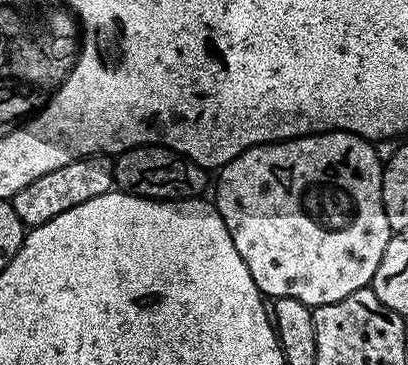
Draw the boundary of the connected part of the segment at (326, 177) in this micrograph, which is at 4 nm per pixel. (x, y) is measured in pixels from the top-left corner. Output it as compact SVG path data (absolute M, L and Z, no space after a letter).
M320 132L313 136L298 136L294 140L283 140L272 144L257 144L246 152L240 153L232 162L217 169L218 181L213 181L213 203L218 209L220 218L224 218L224 226L228 226L228 234L232 234L232 242L236 242L236 250L240 250L240 258L244 258L244 266L248 266L248 274L252 274L252 282L262 291L263 297L296 298L300 302L316 309L321 304L340 302L340 298L348 298L356 290L367 287L376 274L376 266L380 266L380 258L384 258L384 250L391 238L388 218L384 218L382 205L382 170L383 161L378 159L377 147L362 136L354 136L350 132Z

